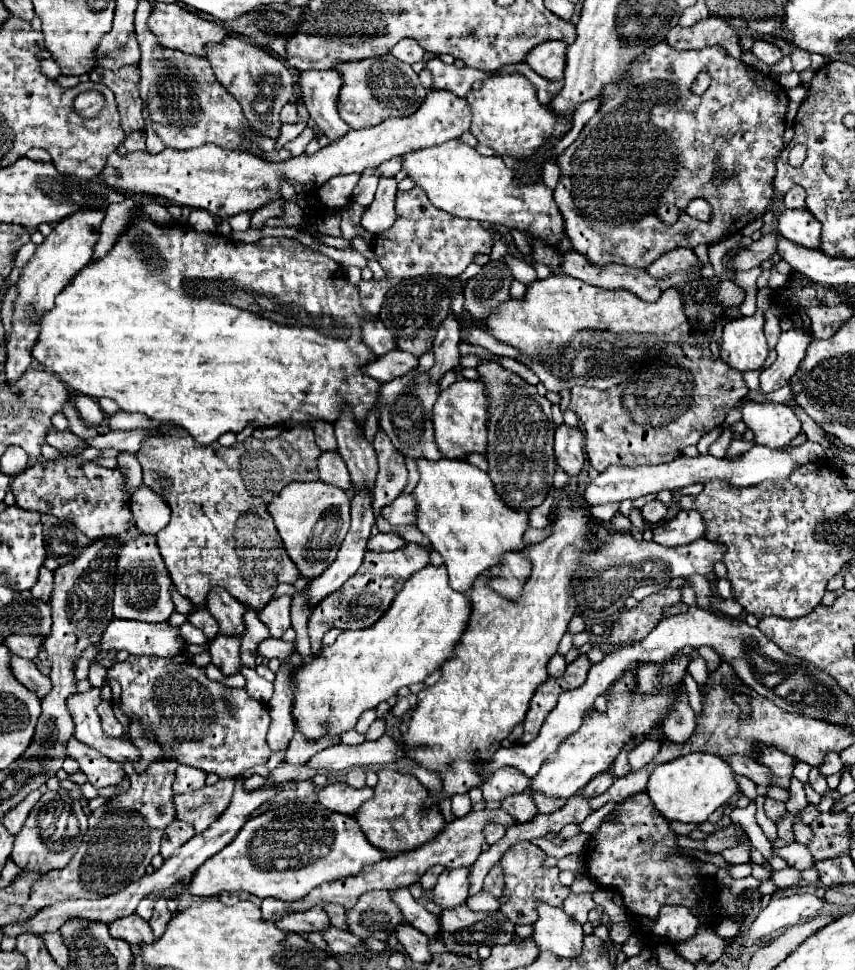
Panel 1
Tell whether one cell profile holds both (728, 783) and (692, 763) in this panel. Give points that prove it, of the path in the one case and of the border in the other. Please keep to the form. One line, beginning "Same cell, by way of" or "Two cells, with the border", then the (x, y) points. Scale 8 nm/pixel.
Same cell, by way of (709, 777)

